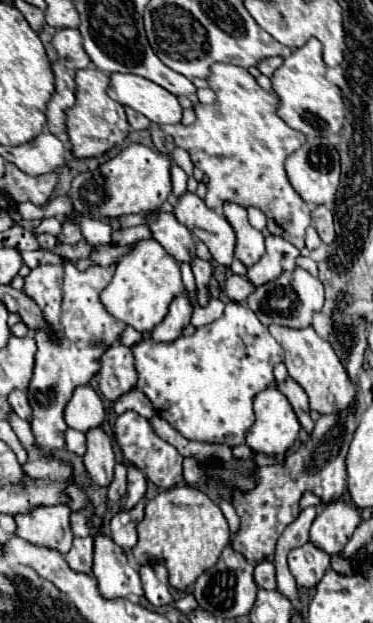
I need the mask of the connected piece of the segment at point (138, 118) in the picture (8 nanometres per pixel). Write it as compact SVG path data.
M126 107L126 115L128 115L128 123L132 125L132 129L142 131L142 129L148 129L148 127L150 127L150 121L148 121L142 113L136 113L134 109Z

